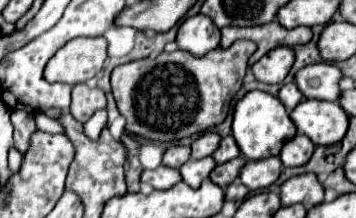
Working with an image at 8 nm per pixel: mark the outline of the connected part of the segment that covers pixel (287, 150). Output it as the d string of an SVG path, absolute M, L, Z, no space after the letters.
M297 133L289 143L285 143L279 157L285 167L301 167L311 159L313 151L315 151L315 145L311 143L311 139Z

